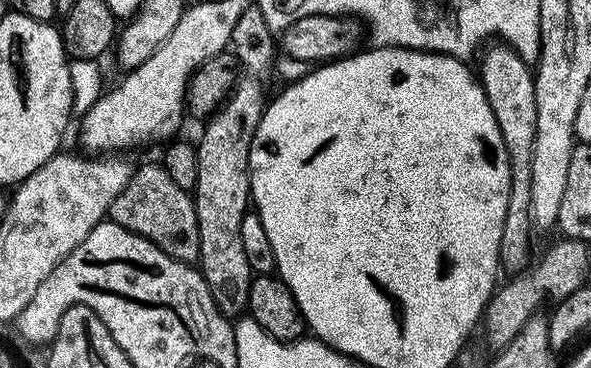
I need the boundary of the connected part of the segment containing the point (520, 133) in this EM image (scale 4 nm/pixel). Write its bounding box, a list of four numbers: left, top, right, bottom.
[479,42,539,274]

